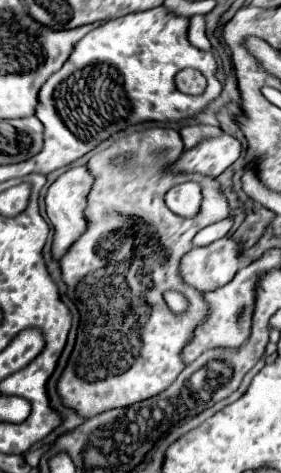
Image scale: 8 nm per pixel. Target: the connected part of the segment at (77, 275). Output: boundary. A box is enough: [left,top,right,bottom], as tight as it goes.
[57,128,229,418]

